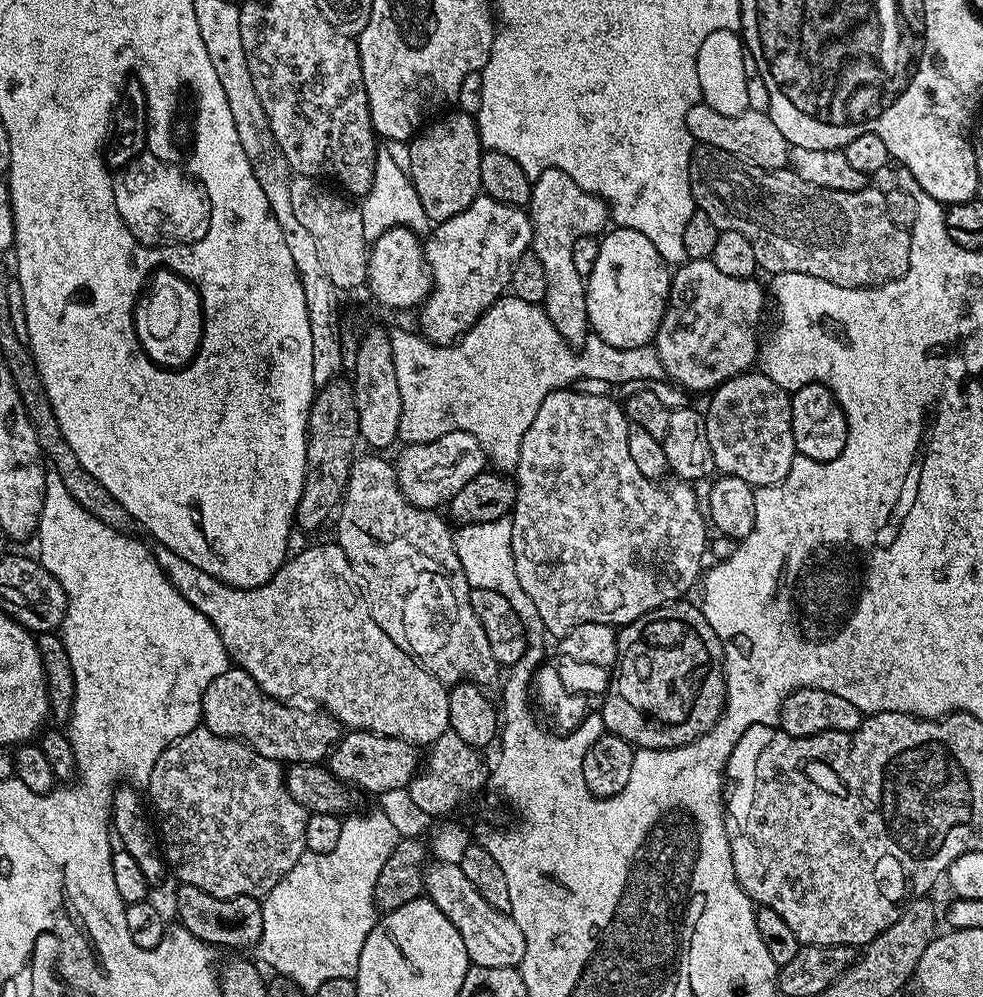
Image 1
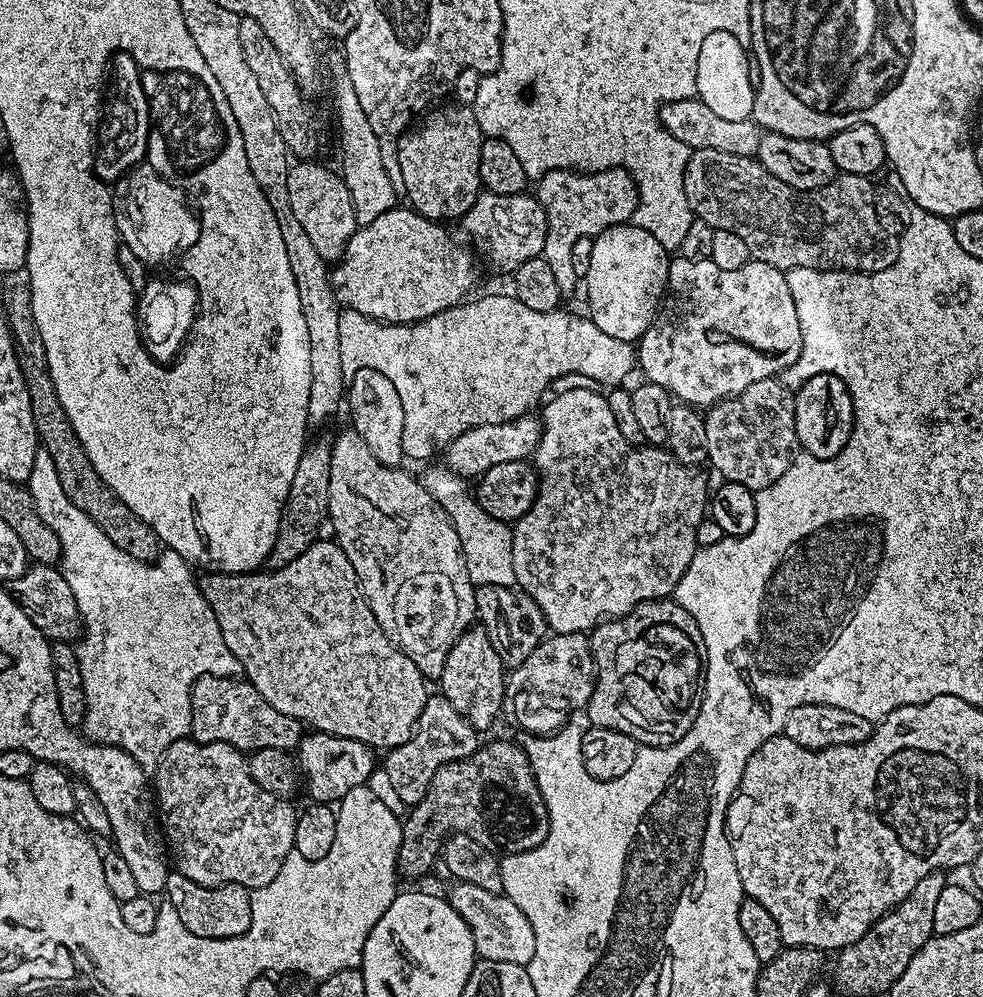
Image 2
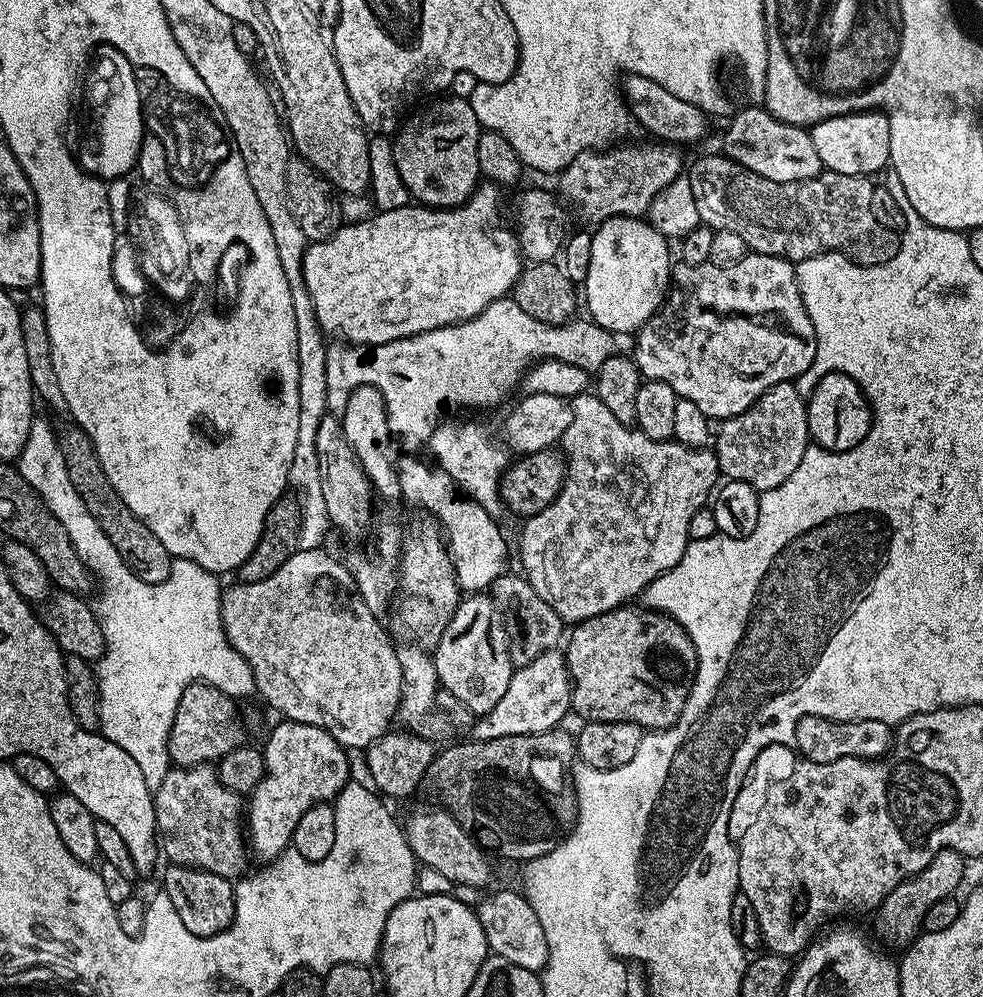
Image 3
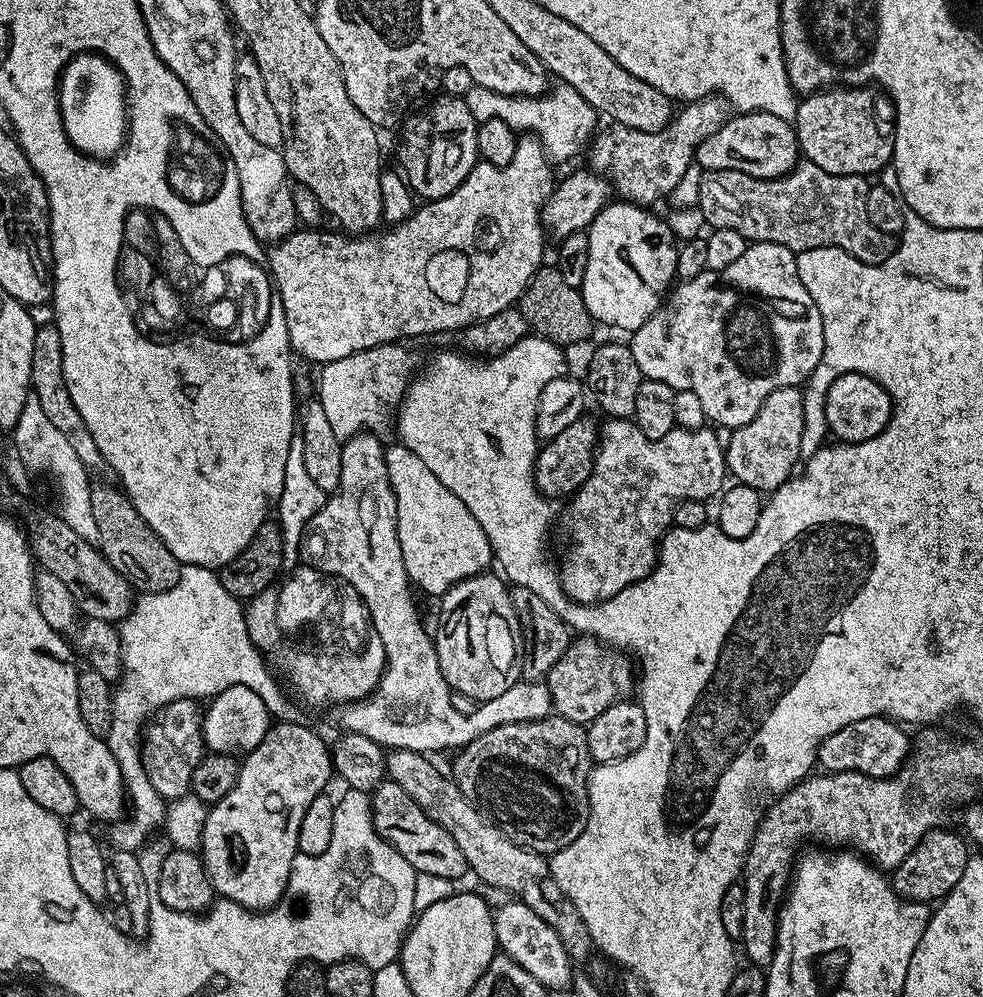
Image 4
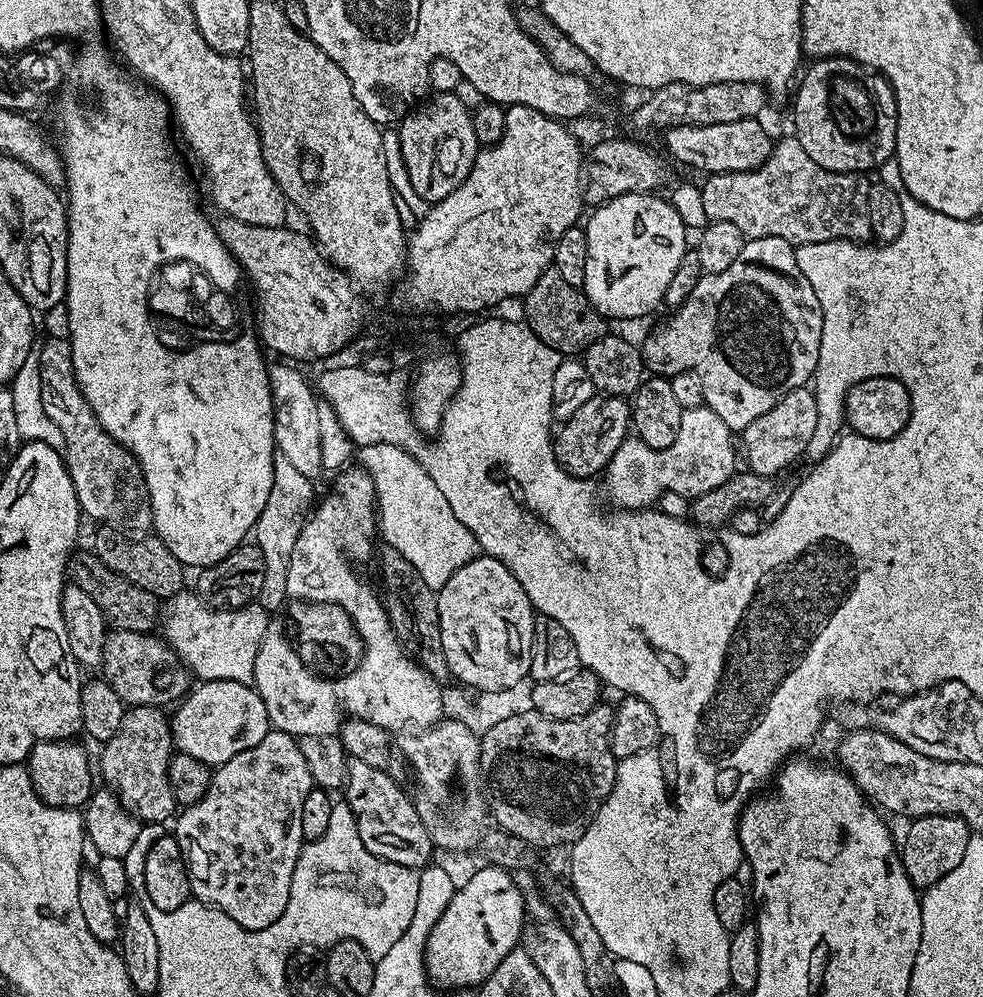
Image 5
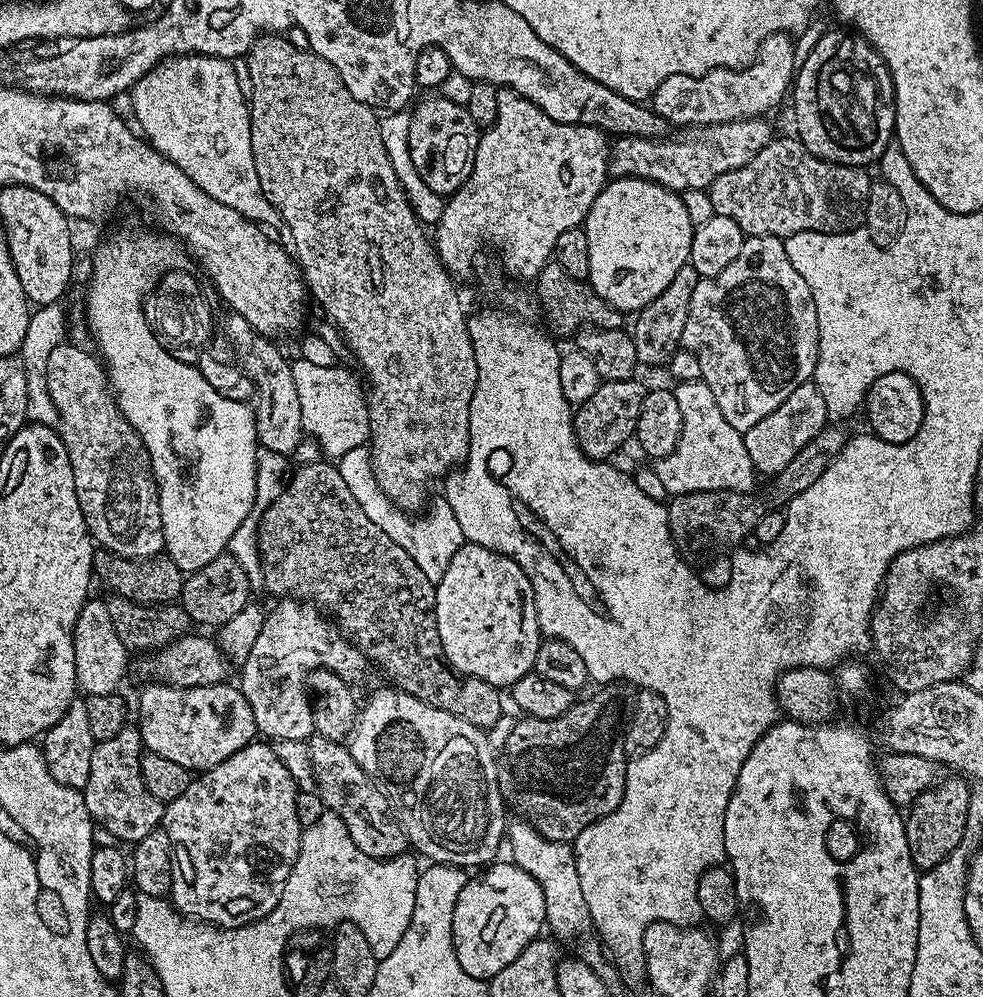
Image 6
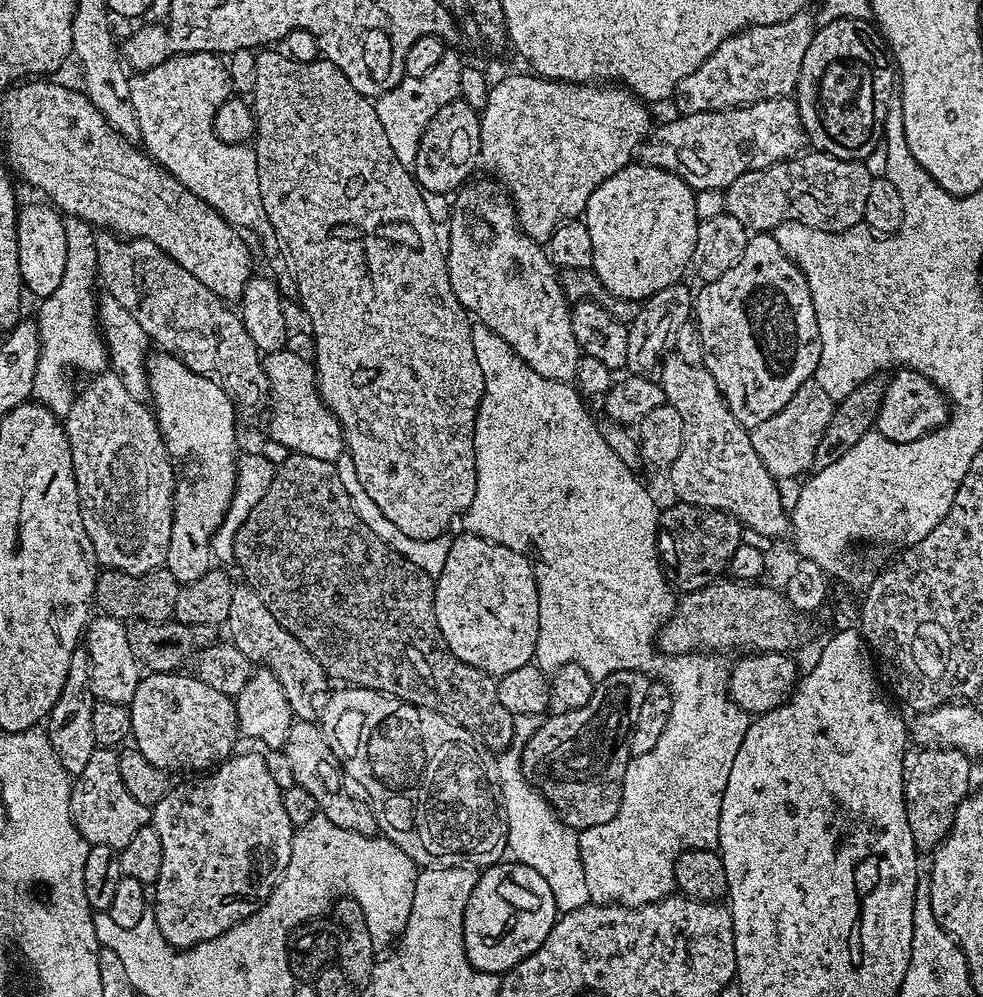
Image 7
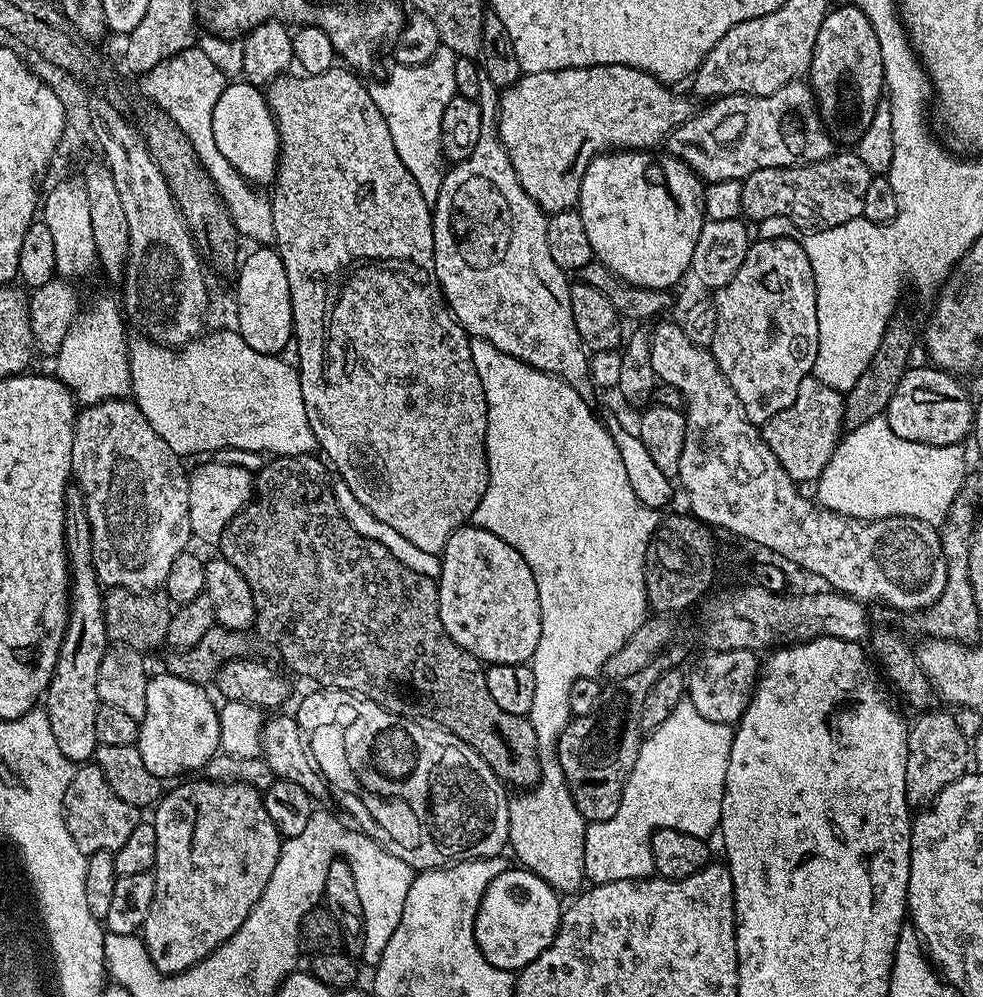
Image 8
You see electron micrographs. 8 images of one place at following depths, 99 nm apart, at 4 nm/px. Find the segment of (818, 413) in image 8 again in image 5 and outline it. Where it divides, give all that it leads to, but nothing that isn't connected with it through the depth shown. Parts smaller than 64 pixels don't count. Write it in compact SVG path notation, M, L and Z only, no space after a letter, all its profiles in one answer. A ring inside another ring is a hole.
M811 387L795 388L790 390L782 397L774 406L770 406L770 410L766 410L766 414L762 414L762 418L754 418L754 422L750 422L750 426L746 426L742 430L744 436L744 448L742 444L742 456L748 459L747 467L751 471L757 472L760 476L779 477L778 474L783 468L788 468L804 451L808 448L808 443L818 436L816 427L818 426L818 402L814 398Z

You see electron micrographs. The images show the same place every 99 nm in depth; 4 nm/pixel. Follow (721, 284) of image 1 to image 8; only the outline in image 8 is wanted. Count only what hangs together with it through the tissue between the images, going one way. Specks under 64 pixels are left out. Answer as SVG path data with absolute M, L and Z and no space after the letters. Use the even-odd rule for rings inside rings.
M784 236L778 237L777 240L760 240L757 244L756 241L749 243L746 258L742 262L742 266L738 266L738 274L734 274L734 278L730 278L730 282L726 282L726 286L715 289L714 303L718 322L715 323L714 342L710 346L712 357L718 362L722 374L726 374L726 382L730 382L730 386L734 386L734 394L738 394L738 402L742 402L750 422L762 426L770 418L774 418L774 414L786 410L786 406L790 406L790 402L794 402L794 398L798 394L798 386L802 386L802 378L806 378L812 372L818 354L818 306L816 305L814 270L810 266L810 258L806 258L803 243L799 239L787 240Z

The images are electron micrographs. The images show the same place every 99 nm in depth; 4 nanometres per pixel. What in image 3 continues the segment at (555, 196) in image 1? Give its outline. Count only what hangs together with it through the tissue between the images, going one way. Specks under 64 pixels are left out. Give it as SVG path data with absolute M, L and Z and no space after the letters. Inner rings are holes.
M667 142L648 143L652 144L624 144L621 148L608 146L603 150L577 152L576 157L568 161L568 165L558 176L560 179L558 192L563 203L570 209L571 215L575 219L577 216L584 223L581 225L599 226L601 222L610 219L611 216L643 217L648 209L655 205L658 194L663 192L666 186L677 183L681 179L686 168L686 160L684 164L683 158L680 157L681 149L677 145Z

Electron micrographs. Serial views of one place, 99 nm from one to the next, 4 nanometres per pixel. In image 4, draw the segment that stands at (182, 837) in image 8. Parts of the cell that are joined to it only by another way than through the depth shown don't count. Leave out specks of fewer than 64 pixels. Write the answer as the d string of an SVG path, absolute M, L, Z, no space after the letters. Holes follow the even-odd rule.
M273 723L262 742L240 760L240 773L238 782L234 782L234 790L209 807L198 855L204 861L204 869L217 897L233 900L247 909L265 910L274 907L284 896L292 859L297 854L302 818L306 818L310 802L325 795L327 788L324 787L334 776L329 745L324 745L323 738L308 727L307 723Z

